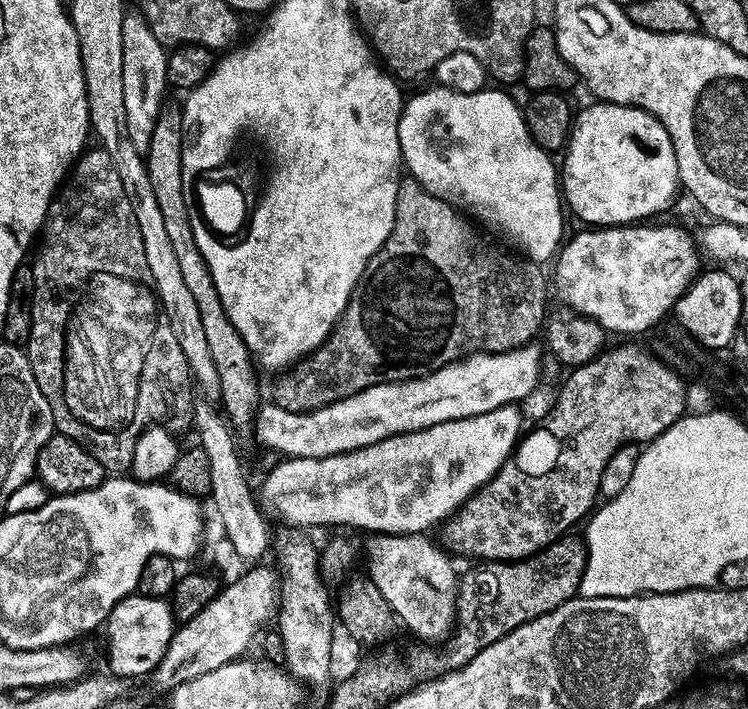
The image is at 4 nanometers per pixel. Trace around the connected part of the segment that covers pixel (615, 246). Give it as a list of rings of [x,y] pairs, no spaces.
[[[621,226],[619,228],[596,228],[595,230],[584,230],[581,236],[576,236],[567,241],[563,245],[562,251],[559,253],[558,261],[560,265],[556,268],[556,288],[560,291],[560,296],[565,300],[563,302],[575,315],[584,316],[595,323],[601,325],[608,334],[617,332],[620,336],[628,336],[624,338],[636,338],[639,332],[648,332],[664,315],[671,313],[675,309],[676,301],[679,300],[680,294],[688,289],[689,284],[692,283],[693,273],[680,272],[680,256],[676,252],[672,252],[672,240],[680,242],[683,238],[685,229],[679,228],[648,228],[652,226]]]

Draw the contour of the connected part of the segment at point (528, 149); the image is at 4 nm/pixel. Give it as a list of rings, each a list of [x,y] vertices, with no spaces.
[[[439,86],[433,89],[433,92],[424,92],[413,100],[411,97],[404,105],[400,120],[400,151],[407,171],[408,168],[412,171],[409,172],[411,179],[453,208],[468,208],[469,217],[477,216],[490,231],[505,236],[521,257],[541,266],[547,265],[547,260],[561,251],[566,240],[566,204],[562,199],[562,180],[557,165],[556,168],[552,165],[553,157],[549,153],[533,144],[521,105],[519,108],[504,90],[460,94]]]

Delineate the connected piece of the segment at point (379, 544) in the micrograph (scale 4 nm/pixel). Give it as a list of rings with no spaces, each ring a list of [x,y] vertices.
[[[421,534],[373,535],[368,546],[368,578],[380,590],[403,627],[405,625],[423,643],[440,644],[453,633],[457,621],[460,574],[430,539]]]

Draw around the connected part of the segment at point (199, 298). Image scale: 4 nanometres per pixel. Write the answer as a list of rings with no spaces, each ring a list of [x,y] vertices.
[[[165,107],[164,113],[158,118],[158,126],[154,128],[154,138],[150,140],[146,153],[146,163],[150,183],[154,186],[155,197],[159,209],[162,210],[167,236],[174,246],[175,257],[178,258],[179,268],[186,278],[186,285],[194,294],[194,299],[201,310],[203,329],[206,330],[210,352],[213,354],[218,374],[221,375],[222,404],[228,408],[236,408],[240,416],[251,417],[257,407],[254,357],[246,346],[242,334],[238,334],[236,327],[229,322],[222,306],[222,298],[218,298],[218,290],[214,286],[212,275],[198,250],[197,243],[194,242],[194,226],[190,226],[190,210],[186,210],[184,197],[184,114],[179,107]]]

